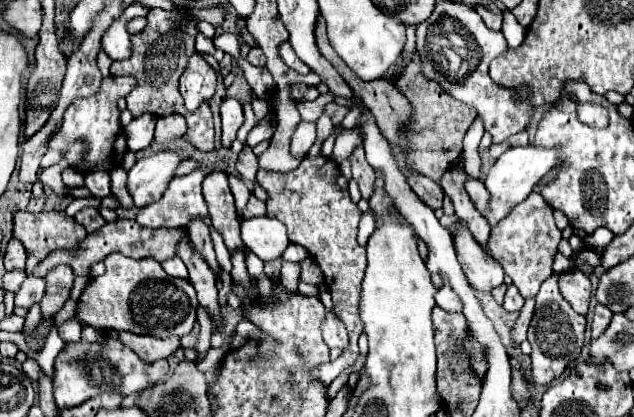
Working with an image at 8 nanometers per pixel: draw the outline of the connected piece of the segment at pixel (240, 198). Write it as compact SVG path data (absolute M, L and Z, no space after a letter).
M227 173L230 189L235 199L235 206L238 214L238 221L241 223L244 218L241 214L243 208L247 205L251 191L245 183L237 176Z

